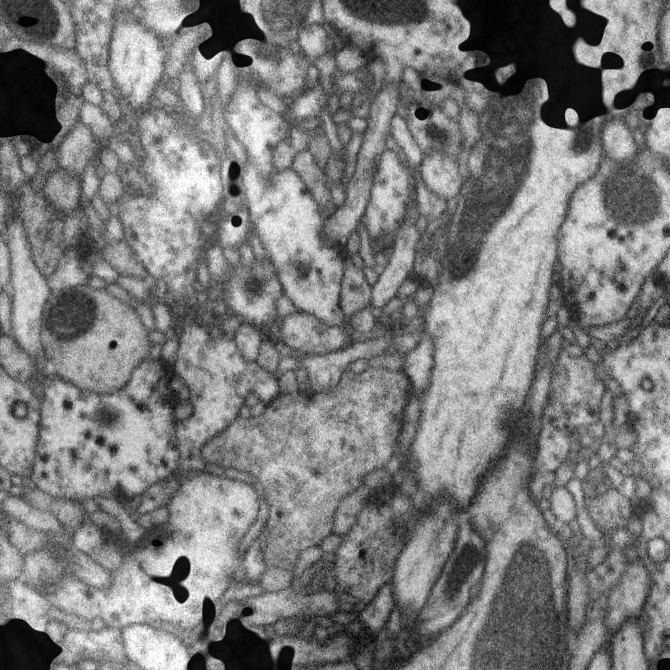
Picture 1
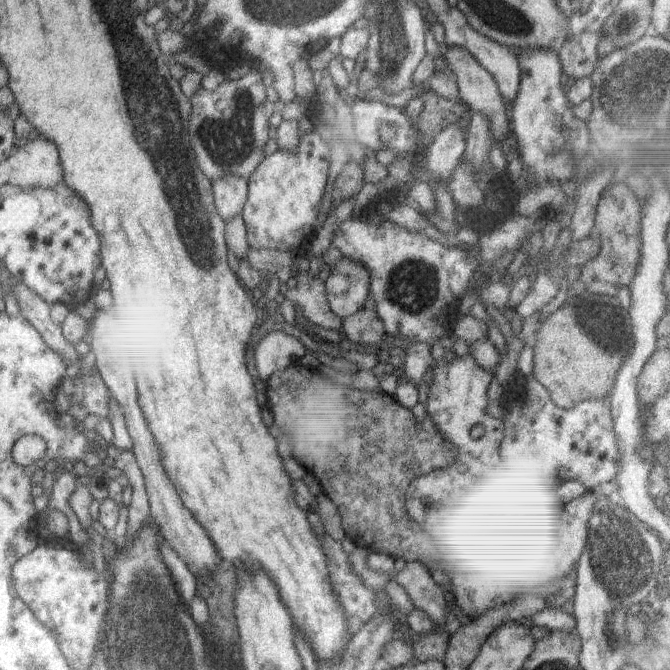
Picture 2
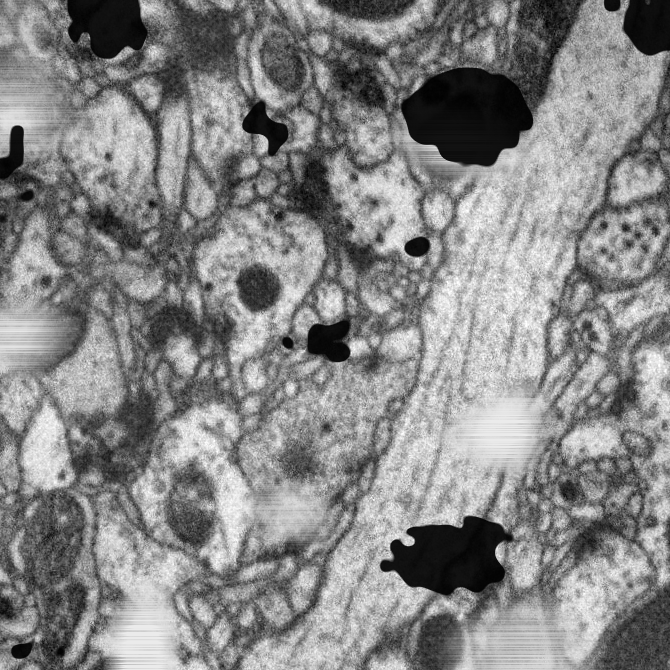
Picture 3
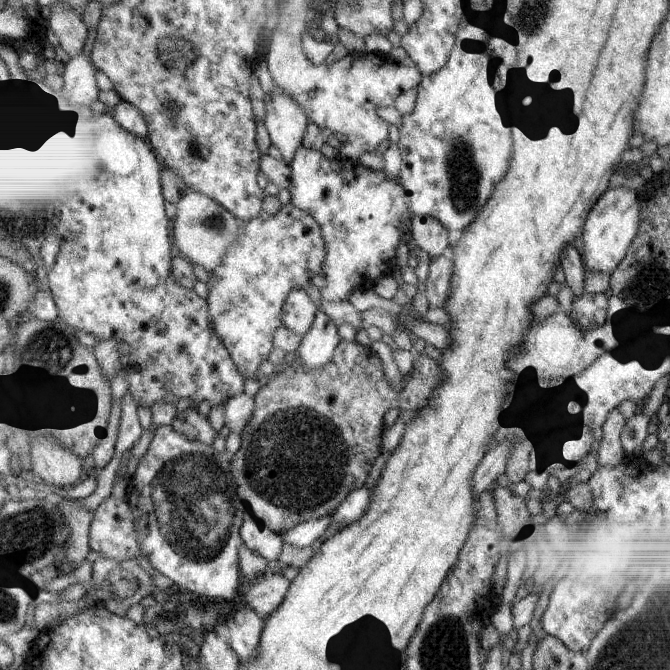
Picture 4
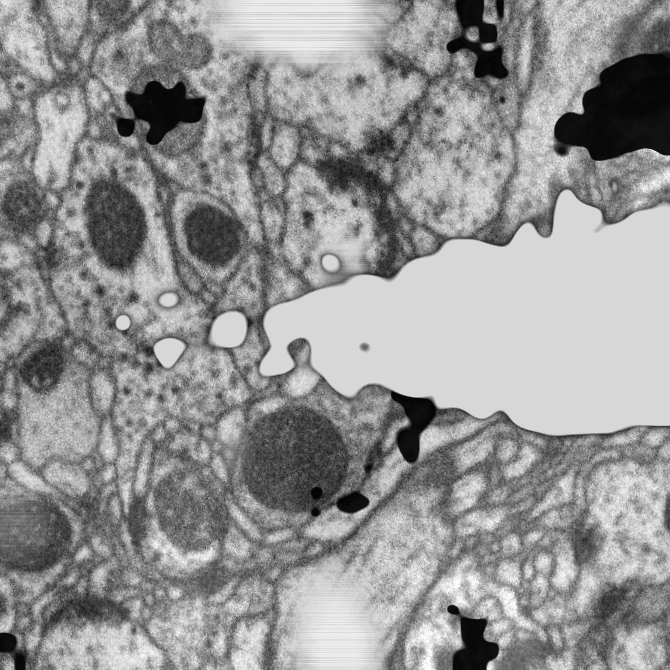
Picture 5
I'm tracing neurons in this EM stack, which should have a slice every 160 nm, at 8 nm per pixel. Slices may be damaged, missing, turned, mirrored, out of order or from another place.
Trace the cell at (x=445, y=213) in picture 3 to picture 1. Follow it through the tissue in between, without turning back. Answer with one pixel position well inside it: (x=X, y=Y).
(x=440, y=173)

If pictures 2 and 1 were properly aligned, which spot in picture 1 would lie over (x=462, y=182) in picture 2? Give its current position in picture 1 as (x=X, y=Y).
(x=207, y=182)

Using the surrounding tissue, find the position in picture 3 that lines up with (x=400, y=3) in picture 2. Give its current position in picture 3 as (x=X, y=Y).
(x=269, y=3)

